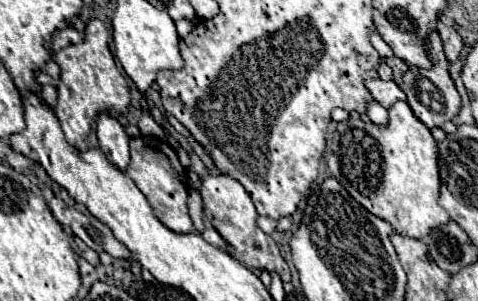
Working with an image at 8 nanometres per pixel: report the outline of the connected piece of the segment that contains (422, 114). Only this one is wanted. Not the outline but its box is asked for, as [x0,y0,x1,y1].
[402,30,460,128]

